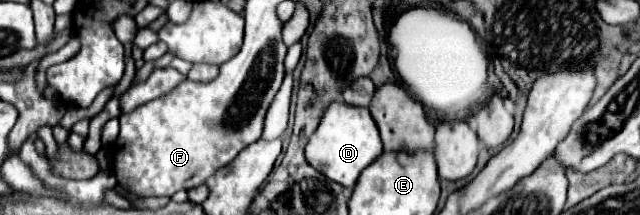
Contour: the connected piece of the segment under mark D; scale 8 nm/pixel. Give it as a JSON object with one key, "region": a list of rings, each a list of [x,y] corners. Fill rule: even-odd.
{"region":[[[331,103],[327,107],[317,131],[311,135],[305,147],[307,161],[325,177],[347,189],[355,187],[361,171],[367,165],[371,165],[377,157],[381,157],[381,153],[383,153],[381,137],[369,109],[353,107],[347,103]]]}

